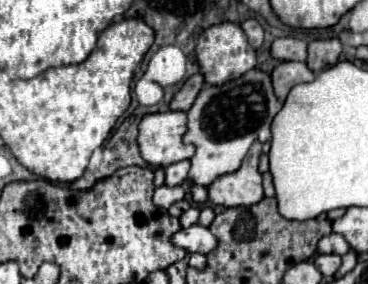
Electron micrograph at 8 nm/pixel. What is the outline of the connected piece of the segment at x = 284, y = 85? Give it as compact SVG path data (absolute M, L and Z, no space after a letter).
M280 62L272 70L272 84L280 102L284 102L286 94L294 84L312 82L312 80L314 80L314 74L308 70L304 62Z

